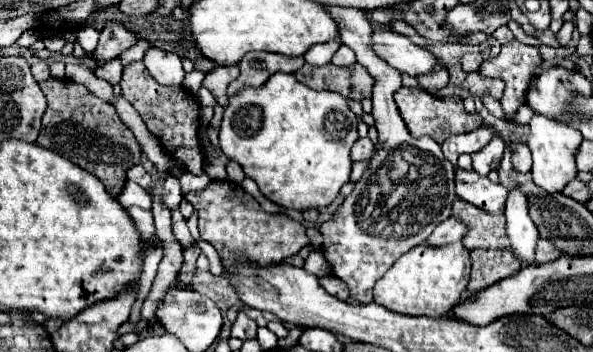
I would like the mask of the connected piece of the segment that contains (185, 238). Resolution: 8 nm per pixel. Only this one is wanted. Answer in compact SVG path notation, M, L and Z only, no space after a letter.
M173 210L171 222L173 222L173 236L175 236L175 240L177 240L183 248L187 248L187 246L191 244L191 232L189 232L187 222L185 222L185 218L181 216L179 210Z

